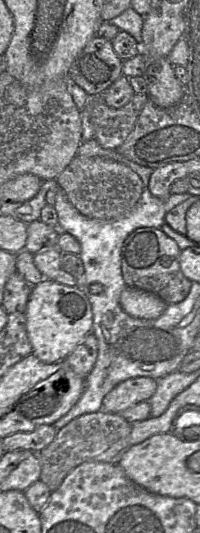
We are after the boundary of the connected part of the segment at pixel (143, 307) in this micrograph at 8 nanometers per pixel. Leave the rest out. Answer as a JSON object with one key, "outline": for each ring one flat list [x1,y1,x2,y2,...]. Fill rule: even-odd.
{"outline":[[129,287,121,292,119,303,124,312,131,317,145,320,157,319,167,307,158,296]]}

